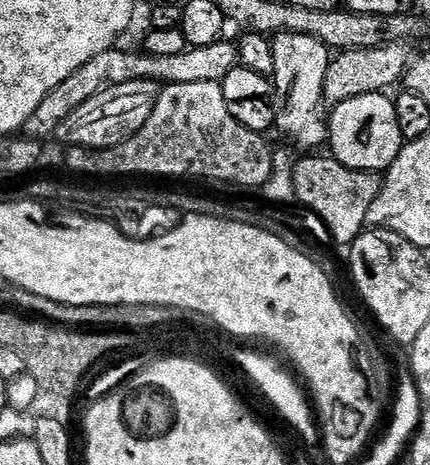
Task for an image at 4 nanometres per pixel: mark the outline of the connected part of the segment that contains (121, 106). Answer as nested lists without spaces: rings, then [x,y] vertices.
[[[140,80],[109,87],[88,99],[83,106],[79,106],[79,109],[59,126],[56,139],[65,143],[65,146],[82,147],[92,151],[101,151],[123,144],[146,124],[158,96],[160,87],[153,80]]]

